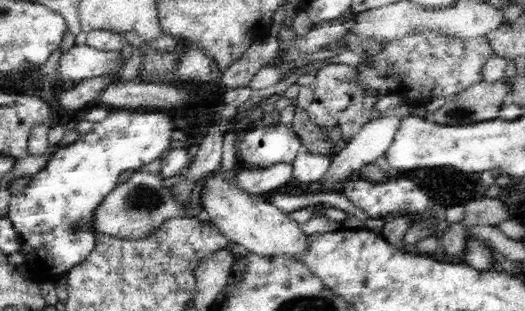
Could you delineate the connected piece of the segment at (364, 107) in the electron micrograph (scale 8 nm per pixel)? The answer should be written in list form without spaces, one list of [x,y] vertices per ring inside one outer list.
[[[328,63],[315,72],[314,100],[307,106],[307,116],[314,125],[320,129],[338,129],[342,133],[342,141],[347,144],[360,132],[360,130],[372,120],[383,116],[374,106],[378,99],[374,98],[371,90],[361,90],[361,86],[355,86],[354,67],[342,63]]]

